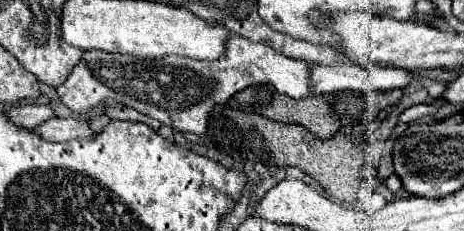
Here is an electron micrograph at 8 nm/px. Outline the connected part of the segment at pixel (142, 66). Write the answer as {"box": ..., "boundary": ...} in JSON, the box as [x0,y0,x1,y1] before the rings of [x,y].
{"box":[56,35,308,135],"boundary":[[[240,35],[228,37],[226,53],[216,61],[198,61],[190,57],[138,59],[106,51],[84,51],[78,65],[56,91],[60,101],[74,113],[88,113],[114,99],[114,103],[150,115],[172,129],[204,135],[208,117],[216,105],[226,105],[238,91],[260,83],[274,83],[278,93],[294,99],[308,97],[308,63],[284,57],[272,47],[246,41]]]}

